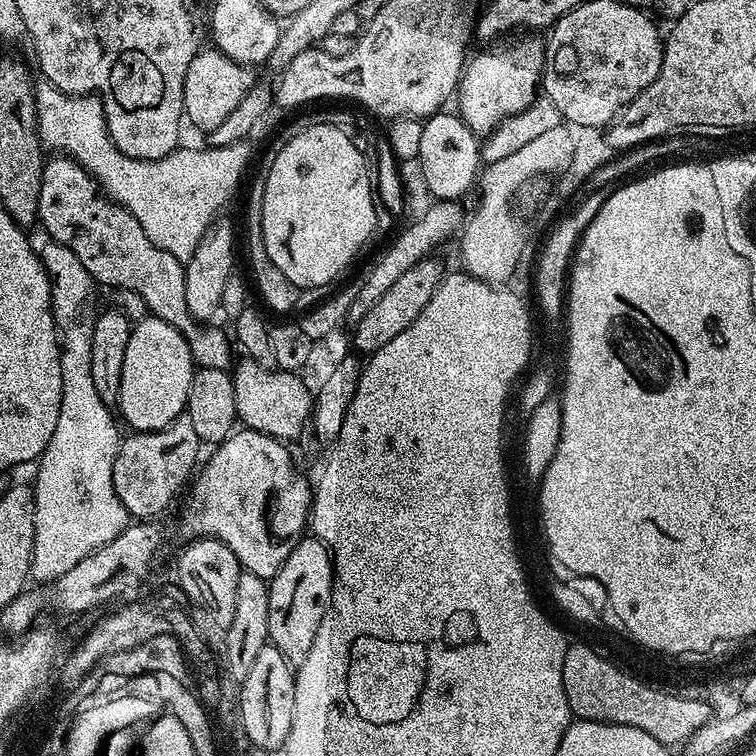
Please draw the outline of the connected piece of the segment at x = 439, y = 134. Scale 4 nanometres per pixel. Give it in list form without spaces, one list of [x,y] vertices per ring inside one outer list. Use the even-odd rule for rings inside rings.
[[[441,110],[427,117],[423,121],[422,146],[420,147],[420,159],[418,165],[422,168],[430,193],[436,200],[460,200],[477,183],[478,173],[481,171],[480,144],[476,133],[466,126],[466,122],[455,111]]]

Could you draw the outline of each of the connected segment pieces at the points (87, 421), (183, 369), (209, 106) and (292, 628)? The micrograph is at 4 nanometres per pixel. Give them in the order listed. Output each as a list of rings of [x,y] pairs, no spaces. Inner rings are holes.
[[[72,328],[68,340],[60,341],[60,365],[62,366],[62,406],[58,410],[58,426],[40,455],[36,472],[36,513],[34,514],[34,550],[32,551],[31,579],[36,582],[56,580],[70,566],[78,566],[94,550],[106,546],[122,530],[128,527],[128,511],[118,502],[114,494],[114,458],[120,449],[122,432],[116,429],[117,417],[113,409],[102,398],[94,386],[90,371],[90,342],[92,328]]]
[[[151,314],[135,321],[130,342],[126,342],[126,359],[122,362],[119,419],[123,423],[125,420],[132,432],[157,432],[173,424],[185,415],[193,371],[190,346],[173,324]]]
[[[201,50],[190,62],[184,79],[184,114],[187,123],[201,128],[204,134],[222,126],[222,118],[242,102],[244,95],[252,89],[254,77],[251,67],[226,58],[226,54],[215,50]]]
[[[308,534],[301,537],[287,555],[286,562],[268,581],[270,594],[270,630],[268,638],[271,647],[277,648],[286,658],[286,662],[298,666],[306,662],[310,646],[314,646],[314,637],[318,635],[318,626],[328,612],[332,602],[332,578],[334,565],[329,549],[321,540]]]

